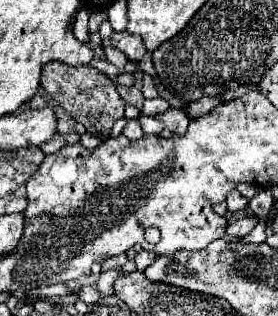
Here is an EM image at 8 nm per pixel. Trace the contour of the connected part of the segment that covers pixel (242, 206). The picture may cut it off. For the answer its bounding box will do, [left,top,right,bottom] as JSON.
[226,190,250,214]

